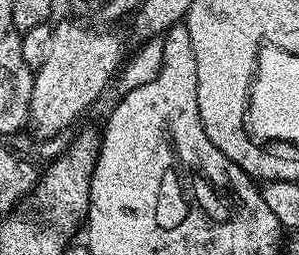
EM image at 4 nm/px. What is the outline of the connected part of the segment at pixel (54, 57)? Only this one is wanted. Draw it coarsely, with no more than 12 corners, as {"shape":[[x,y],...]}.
{"shape":[[53,24],[29,120],[41,138],[75,123],[123,64],[113,30]]}

